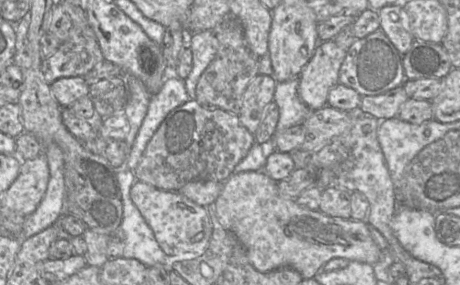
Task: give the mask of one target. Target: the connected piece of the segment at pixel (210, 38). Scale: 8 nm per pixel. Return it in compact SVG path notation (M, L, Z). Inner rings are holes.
M205 30L188 34L188 41L193 55L193 67L184 83L190 100L195 100L196 85L203 71L216 56L218 40L211 30Z

